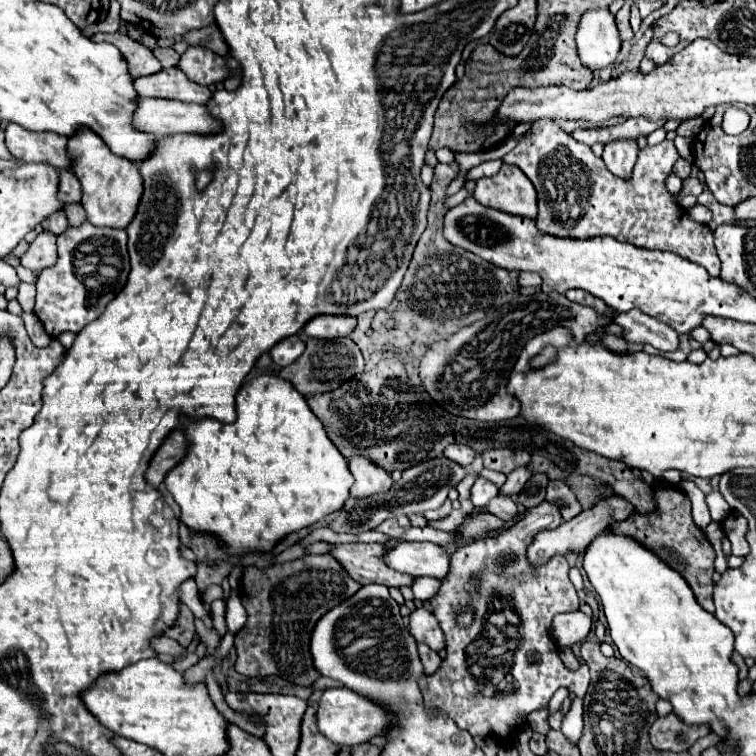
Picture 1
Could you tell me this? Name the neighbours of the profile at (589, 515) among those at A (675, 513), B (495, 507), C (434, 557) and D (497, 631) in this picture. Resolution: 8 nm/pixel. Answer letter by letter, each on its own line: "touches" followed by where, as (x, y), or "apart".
A: touches (620, 521)
B: apart
C: apart
D: touches (551, 557)

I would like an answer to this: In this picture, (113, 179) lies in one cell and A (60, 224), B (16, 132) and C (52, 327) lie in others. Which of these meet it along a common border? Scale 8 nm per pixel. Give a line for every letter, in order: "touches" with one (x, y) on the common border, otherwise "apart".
A: apart
B: touches (69, 154)
C: touches (104, 226)

